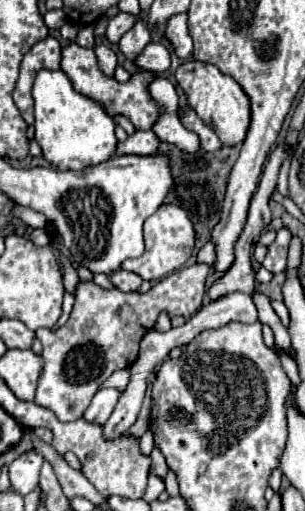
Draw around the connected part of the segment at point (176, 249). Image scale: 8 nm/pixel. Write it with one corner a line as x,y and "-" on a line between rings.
162,205
154,215
150,215
144,221
144,241
146,241
146,251
136,259
126,259
120,265
120,269
132,271
146,281
160,281
166,275
182,269
186,261
192,257
194,243
196,243
194,223
190,221
186,209
178,205

